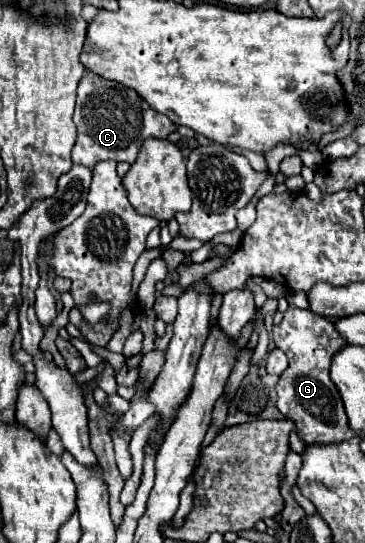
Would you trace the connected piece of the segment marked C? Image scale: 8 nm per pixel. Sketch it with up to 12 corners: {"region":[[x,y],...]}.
{"region":[[80,80],[72,160],[132,164],[176,126],[134,90]]}

